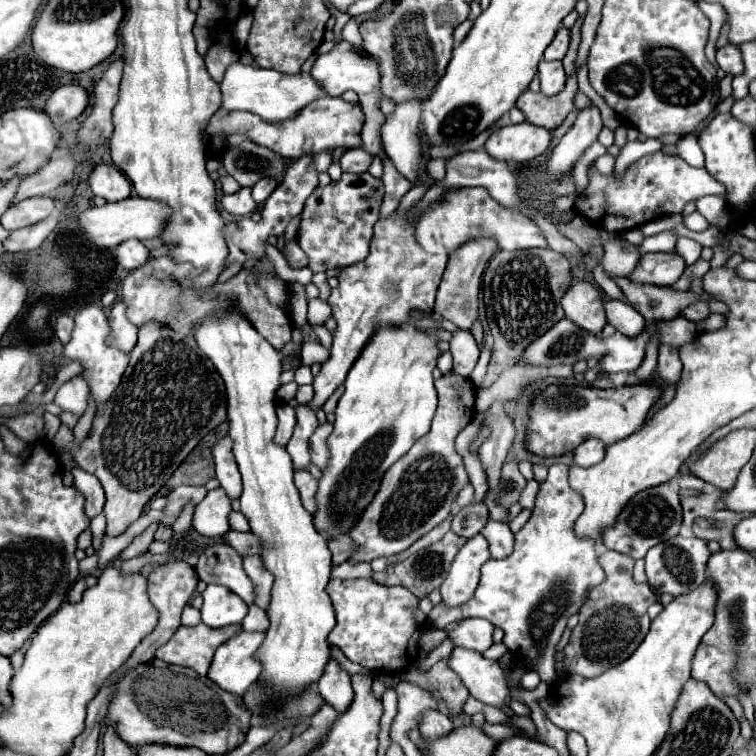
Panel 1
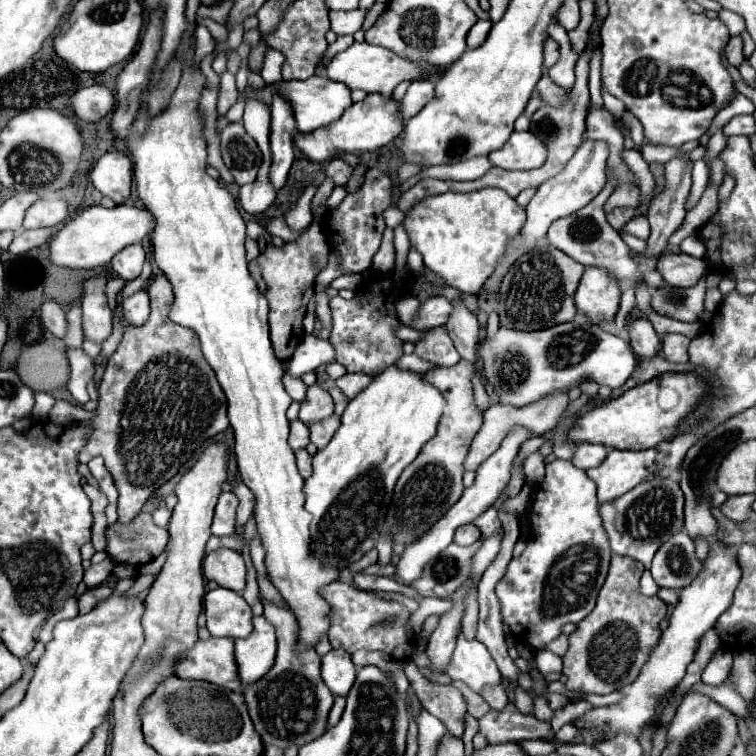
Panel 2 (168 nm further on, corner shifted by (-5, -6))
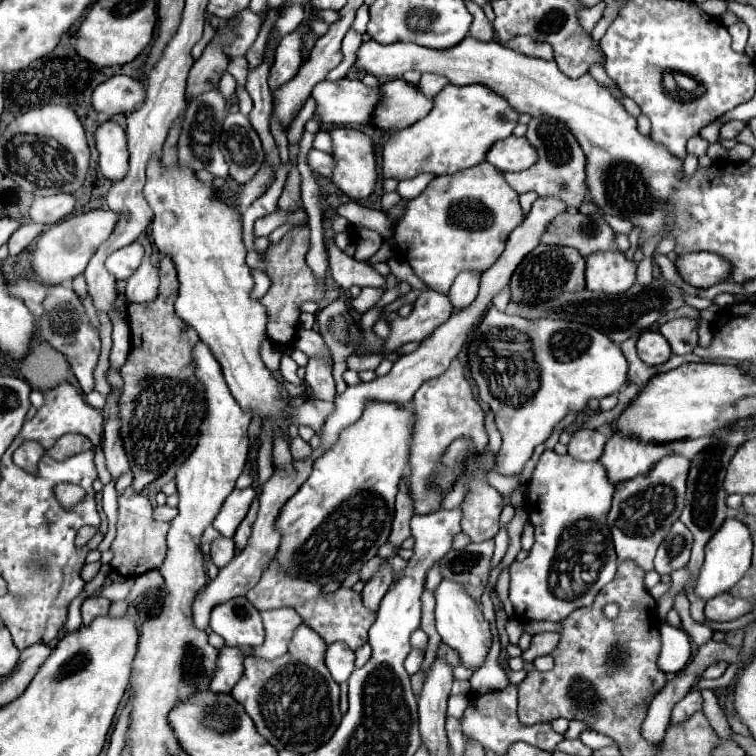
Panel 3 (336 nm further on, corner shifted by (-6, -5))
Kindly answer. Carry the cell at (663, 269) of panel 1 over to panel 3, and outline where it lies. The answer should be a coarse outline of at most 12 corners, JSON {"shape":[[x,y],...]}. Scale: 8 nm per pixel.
{"shape":[[709,251],[677,259],[679,275],[705,289],[731,279],[731,263]]}

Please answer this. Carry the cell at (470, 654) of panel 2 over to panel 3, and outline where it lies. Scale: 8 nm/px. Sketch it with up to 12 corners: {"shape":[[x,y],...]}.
{"shape":[[461,583],[437,585],[441,641],[479,669],[489,653],[489,623]]}

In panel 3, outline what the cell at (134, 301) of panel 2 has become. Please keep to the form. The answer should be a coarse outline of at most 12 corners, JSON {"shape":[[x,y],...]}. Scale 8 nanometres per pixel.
{"shape":[[145,259],[127,279],[127,301],[157,297],[159,271]]}

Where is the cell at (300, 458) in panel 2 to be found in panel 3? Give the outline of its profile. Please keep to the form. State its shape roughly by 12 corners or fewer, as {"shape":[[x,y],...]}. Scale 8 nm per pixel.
{"shape":[[301,437],[291,439],[293,459],[309,457],[311,445]]}

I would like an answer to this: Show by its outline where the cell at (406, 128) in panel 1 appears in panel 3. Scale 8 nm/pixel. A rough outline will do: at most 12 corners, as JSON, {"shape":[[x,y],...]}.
{"shape":[[423,73],[419,87],[425,95],[437,95],[449,79]]}

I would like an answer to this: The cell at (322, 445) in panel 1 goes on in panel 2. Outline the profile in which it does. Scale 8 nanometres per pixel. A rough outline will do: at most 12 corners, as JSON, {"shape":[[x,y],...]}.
{"shape":[[330,416],[310,428],[310,440],[322,450],[332,440],[340,418]]}

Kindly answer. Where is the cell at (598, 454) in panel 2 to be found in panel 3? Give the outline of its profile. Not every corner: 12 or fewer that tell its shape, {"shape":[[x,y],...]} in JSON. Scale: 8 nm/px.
{"shape":[[593,429],[573,433],[567,449],[577,461],[597,461],[607,437]]}

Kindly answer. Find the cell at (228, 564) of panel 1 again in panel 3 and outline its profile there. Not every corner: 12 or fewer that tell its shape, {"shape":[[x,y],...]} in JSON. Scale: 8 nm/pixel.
{"shape":[[217,537],[211,543],[211,559],[217,567],[235,557],[233,539]]}

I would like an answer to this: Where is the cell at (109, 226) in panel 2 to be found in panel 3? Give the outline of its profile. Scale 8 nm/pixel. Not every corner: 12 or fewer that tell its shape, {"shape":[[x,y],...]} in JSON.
{"shape":[[93,209],[37,237],[31,269],[69,283],[109,239],[117,213]]}

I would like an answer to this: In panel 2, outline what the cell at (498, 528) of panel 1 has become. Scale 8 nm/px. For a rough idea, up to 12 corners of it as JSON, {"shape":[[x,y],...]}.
{"shape":[[490,506],[474,520],[484,538],[500,532],[496,508]]}

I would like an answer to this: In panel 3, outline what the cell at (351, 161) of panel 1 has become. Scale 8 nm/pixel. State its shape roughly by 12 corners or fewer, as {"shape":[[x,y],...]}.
{"shape":[[309,149],[311,171],[331,177],[333,159],[329,153]]}

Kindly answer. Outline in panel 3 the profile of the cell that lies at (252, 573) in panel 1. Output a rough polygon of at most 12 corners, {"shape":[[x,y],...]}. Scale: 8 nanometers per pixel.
{"shape":[[301,625],[245,657],[231,695],[277,749],[307,755],[341,723],[325,641]]}

